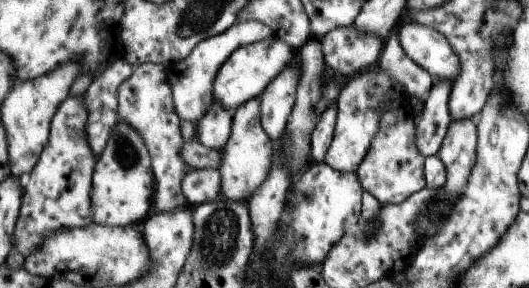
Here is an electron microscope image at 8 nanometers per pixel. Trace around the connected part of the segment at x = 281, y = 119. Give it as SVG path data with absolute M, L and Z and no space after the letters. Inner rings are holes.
M287 65L259 96L258 117L261 128L269 140L277 142L283 135L287 118L293 108L297 82L299 82L298 67Z

